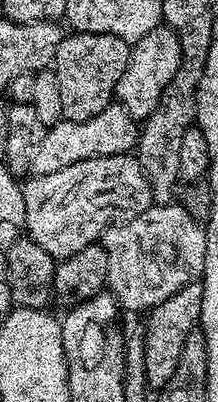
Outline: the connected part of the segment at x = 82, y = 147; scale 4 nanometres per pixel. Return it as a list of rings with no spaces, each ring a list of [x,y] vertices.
[[[111,102],[104,110],[100,110],[100,114],[84,122],[74,124],[71,120],[61,119],[58,123],[47,127],[44,142],[40,142],[40,151],[36,153],[36,158],[32,158],[30,172],[36,176],[56,174],[56,170],[64,170],[64,166],[72,166],[88,158],[124,156],[133,153],[138,146],[139,131],[139,121],[117,102]]]

